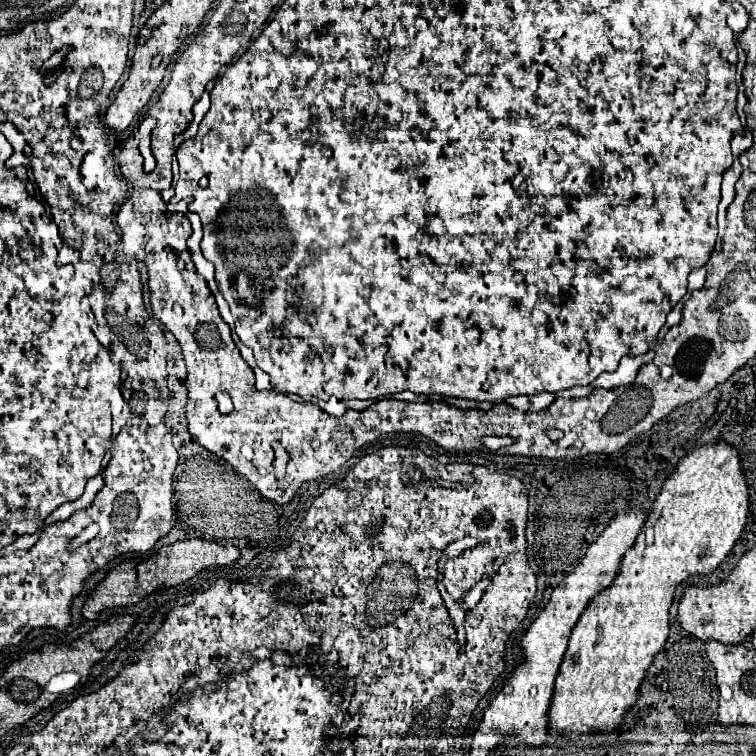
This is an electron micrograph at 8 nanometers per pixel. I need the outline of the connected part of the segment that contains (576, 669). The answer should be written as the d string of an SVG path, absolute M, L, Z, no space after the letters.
M719 441L705 445L679 461L673 475L665 479L661 493L647 513L647 519L635 543L623 555L613 585L603 589L589 601L587 609L581 613L575 629L571 631L569 647L555 679L555 693L549 711L549 727L553 731L563 735L579 735L589 731L609 731L621 725L627 709L635 703L637 687L641 685L641 679L651 665L653 655L663 647L669 635L667 615L675 587L689 575L709 575L717 569L717 565L733 549L745 527L747 507L749 493L735 447Z

